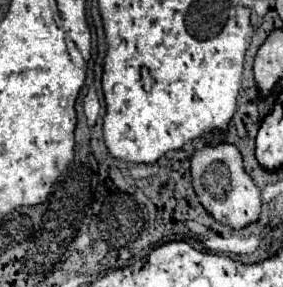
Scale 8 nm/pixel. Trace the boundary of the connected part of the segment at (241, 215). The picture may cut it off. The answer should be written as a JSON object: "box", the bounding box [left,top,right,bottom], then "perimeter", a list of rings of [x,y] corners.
{"box":[191,143,261,229],"perimeter":[[[217,143],[217,145],[205,145],[203,149],[195,151],[191,157],[191,177],[193,177],[193,189],[201,205],[219,223],[229,225],[233,229],[241,229],[259,219],[261,193],[255,187],[253,179],[245,173],[241,151],[235,145]]]}

